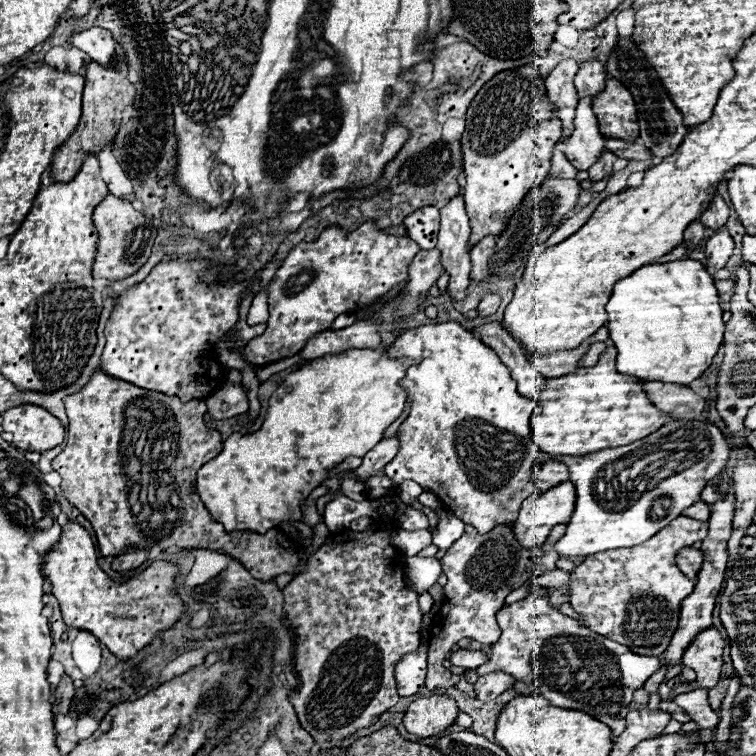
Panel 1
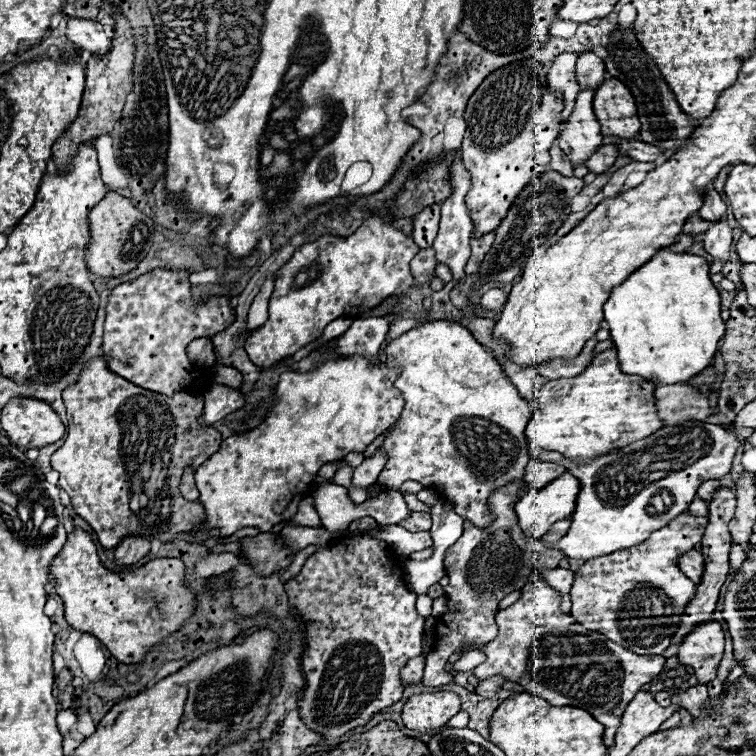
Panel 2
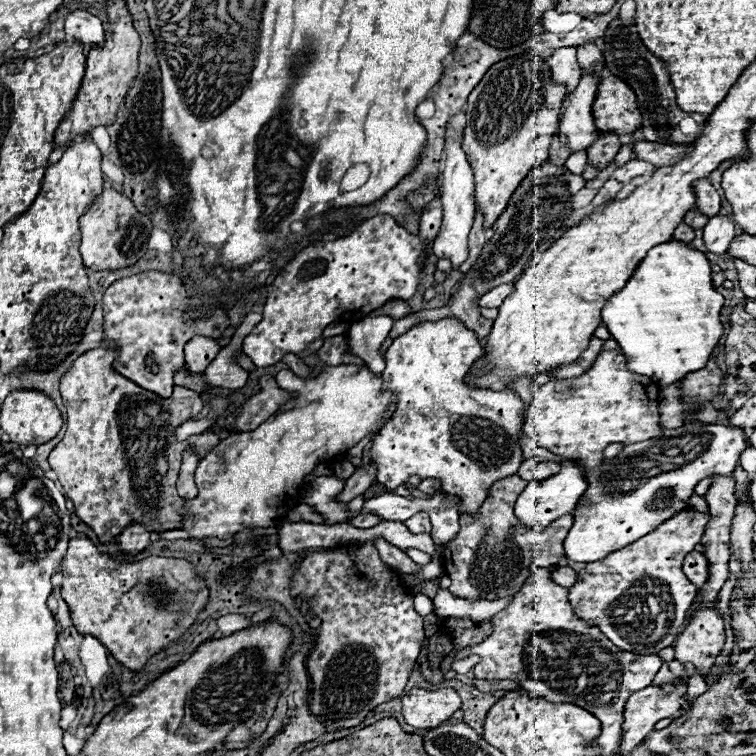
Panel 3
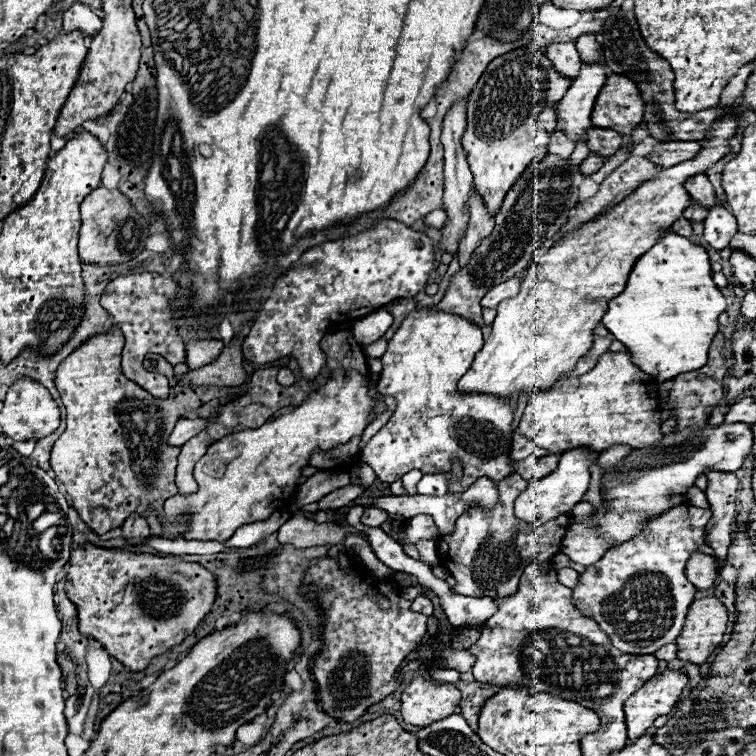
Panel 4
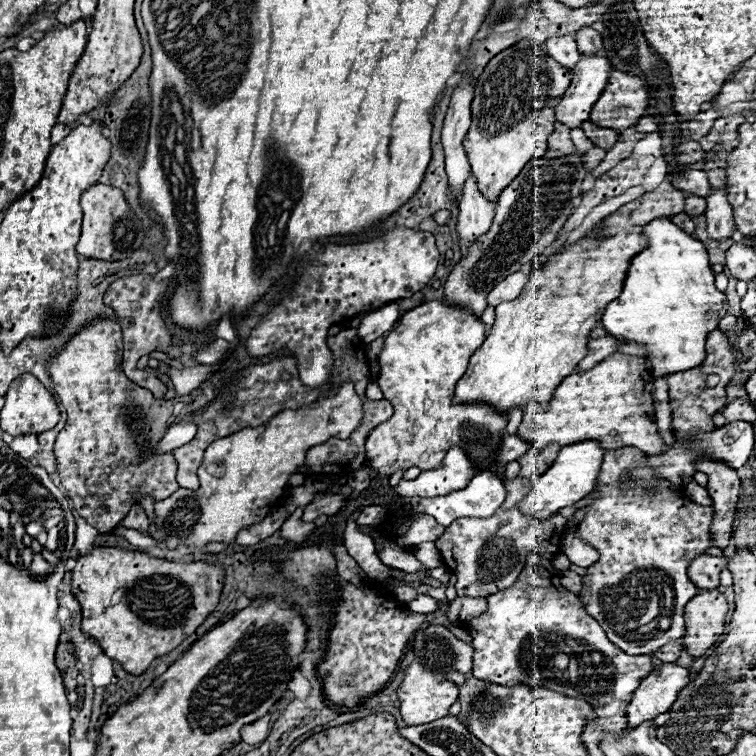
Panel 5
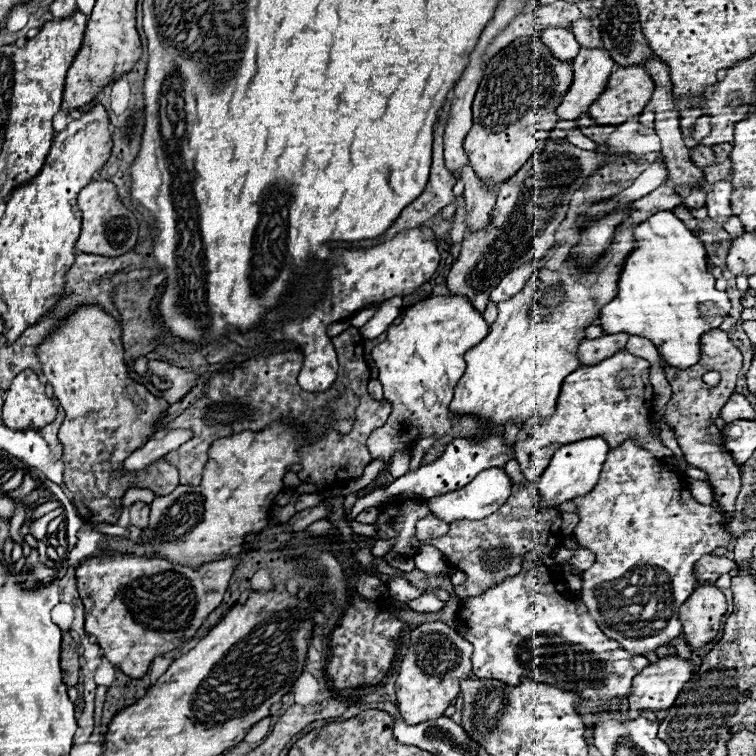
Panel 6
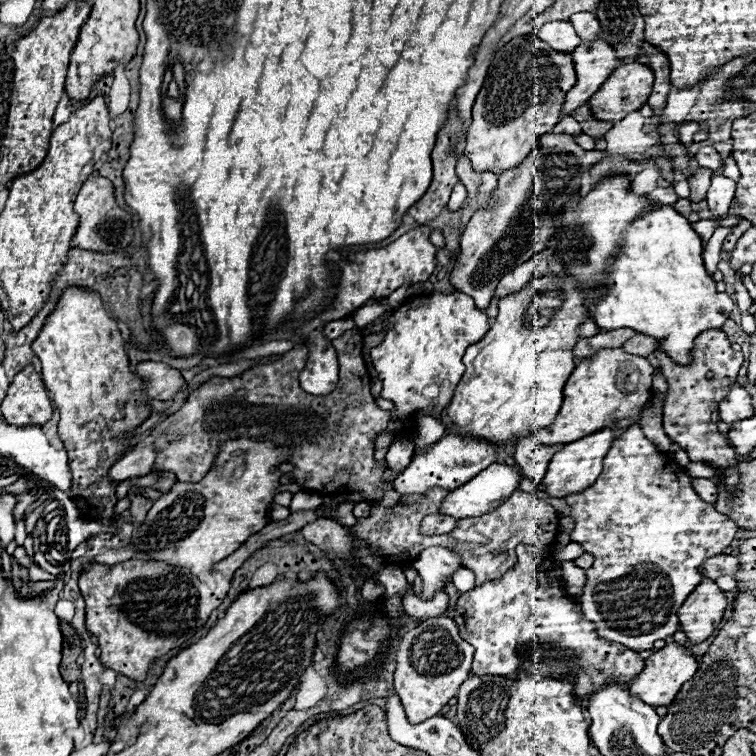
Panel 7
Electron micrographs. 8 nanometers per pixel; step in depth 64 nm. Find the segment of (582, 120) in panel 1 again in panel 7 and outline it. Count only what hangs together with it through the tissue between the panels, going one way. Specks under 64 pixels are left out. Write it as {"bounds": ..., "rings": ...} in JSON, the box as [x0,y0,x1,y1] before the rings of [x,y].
{"bounds":[562,38,620,116],"rings":[[[604,38],[582,42],[576,50],[572,50],[572,58],[576,64],[578,82],[566,94],[566,102],[562,106],[562,112],[566,116],[574,112],[580,104],[586,104],[590,96],[604,84],[610,72],[620,66],[616,50]]]}

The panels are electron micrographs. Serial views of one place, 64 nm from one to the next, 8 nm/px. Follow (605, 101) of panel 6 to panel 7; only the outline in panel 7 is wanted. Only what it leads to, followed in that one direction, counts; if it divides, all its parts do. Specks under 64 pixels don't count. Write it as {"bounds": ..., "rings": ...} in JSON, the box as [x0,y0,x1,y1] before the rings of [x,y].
{"bounds":[590,64,652,122],"rings":[[[622,64],[618,66],[600,90],[590,100],[590,110],[596,120],[618,122],[628,112],[640,110],[652,94],[652,70],[644,64]]]}

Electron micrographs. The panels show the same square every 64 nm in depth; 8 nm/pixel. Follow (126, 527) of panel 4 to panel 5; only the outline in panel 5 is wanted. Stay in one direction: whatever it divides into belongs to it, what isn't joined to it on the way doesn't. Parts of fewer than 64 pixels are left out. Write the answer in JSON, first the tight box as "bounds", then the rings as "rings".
{"bounds":[122,506,150,532],"rings":[[[134,506],[134,508],[126,514],[126,518],[124,518],[124,522],[122,522],[124,528],[134,528],[134,530],[138,530],[138,532],[146,532],[146,530],[148,530],[148,524],[150,524],[150,520],[148,520],[144,508],[140,508],[140,506]]]}

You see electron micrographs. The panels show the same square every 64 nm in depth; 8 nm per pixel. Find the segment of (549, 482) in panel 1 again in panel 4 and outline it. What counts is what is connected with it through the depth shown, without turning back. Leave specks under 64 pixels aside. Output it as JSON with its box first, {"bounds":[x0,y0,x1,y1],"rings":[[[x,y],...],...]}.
{"bounds":[516,454,560,482],"rings":[[[560,454],[528,456],[526,460],[516,462],[516,472],[518,472],[518,474],[524,478],[524,480],[532,482],[532,480],[536,480],[536,478],[540,478],[540,476],[550,474],[550,472],[556,468],[558,458],[560,458]]]}

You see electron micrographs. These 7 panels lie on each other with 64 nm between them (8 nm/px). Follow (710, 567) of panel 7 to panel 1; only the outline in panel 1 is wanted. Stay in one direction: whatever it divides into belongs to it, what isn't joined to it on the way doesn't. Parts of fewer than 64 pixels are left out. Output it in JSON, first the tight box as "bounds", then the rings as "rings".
{"bounds":[676,548,702,580],"rings":[[[684,548],[676,556],[676,564],[690,580],[696,580],[698,572],[702,568],[702,552],[696,548]]]}

